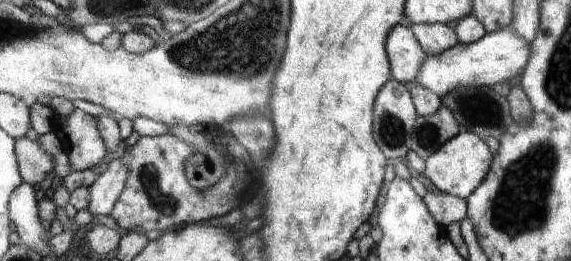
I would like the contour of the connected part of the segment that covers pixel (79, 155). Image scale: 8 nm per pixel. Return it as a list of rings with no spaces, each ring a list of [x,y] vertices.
[[[76,108],[55,132],[61,140],[69,143],[68,158],[71,172],[83,172],[98,168],[108,158],[108,144],[102,130],[99,130],[98,117]]]

